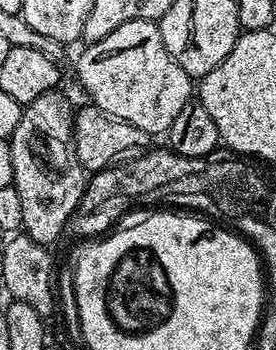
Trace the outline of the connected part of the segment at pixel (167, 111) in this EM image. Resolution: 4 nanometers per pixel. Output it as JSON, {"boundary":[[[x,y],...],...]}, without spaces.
{"boundary":[[[154,20],[127,21],[103,41],[90,43],[84,49],[77,59],[77,79],[93,98],[92,106],[143,129],[150,137],[168,132],[179,109],[191,102],[189,94],[195,91],[194,84],[189,84],[191,76],[179,69],[171,53],[167,53],[161,28]]]}

